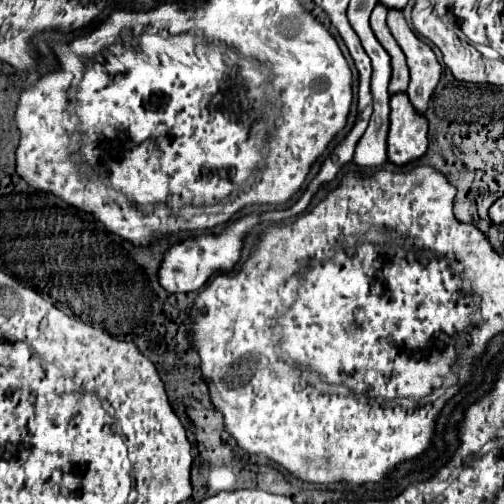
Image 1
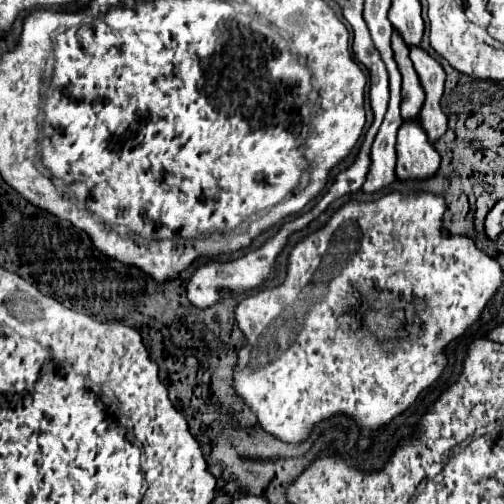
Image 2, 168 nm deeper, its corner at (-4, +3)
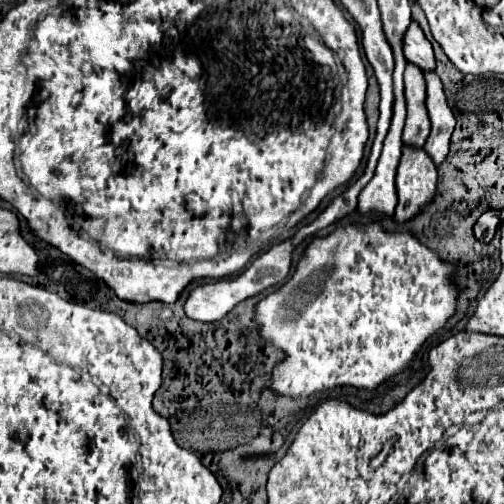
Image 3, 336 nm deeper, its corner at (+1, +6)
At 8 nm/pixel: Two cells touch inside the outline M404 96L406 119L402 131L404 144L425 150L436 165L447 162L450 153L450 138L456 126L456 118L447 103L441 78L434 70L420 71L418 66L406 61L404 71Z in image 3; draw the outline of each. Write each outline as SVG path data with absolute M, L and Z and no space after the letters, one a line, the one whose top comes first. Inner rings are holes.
M406 61L404 71L404 96L406 119L402 131L404 144L422 149L426 145L431 125L426 107L426 83L418 66Z
M434 70L423 73L426 83L426 107L431 131L425 150L436 165L447 162L450 153L450 138L456 126L456 118L447 103L441 78Z

